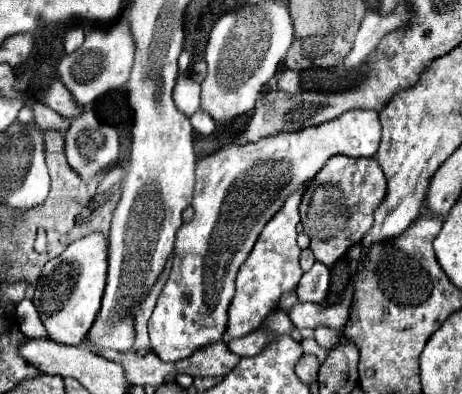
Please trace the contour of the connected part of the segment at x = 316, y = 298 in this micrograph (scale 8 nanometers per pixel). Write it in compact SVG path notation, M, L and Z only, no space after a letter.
M316 262L308 272L301 277L296 292L300 301L316 304L324 302L330 284L330 269Z

